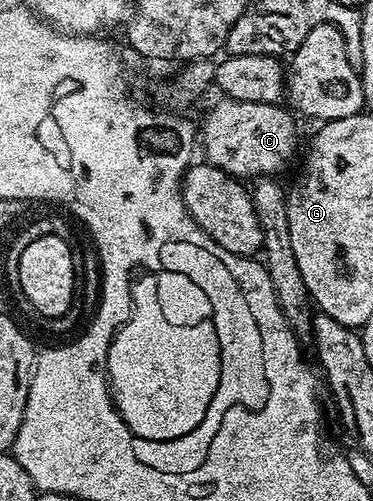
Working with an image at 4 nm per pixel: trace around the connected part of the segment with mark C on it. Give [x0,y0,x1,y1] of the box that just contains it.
[198,97,296,181]

